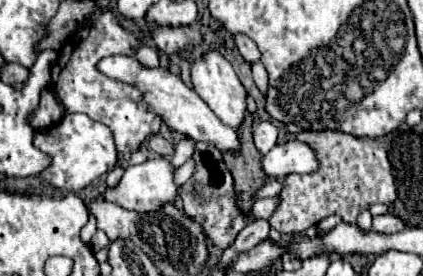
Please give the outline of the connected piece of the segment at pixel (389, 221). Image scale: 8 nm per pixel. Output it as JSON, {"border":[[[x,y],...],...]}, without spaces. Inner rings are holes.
{"border":[[[383,214],[383,216],[375,216],[373,218],[373,232],[379,234],[391,234],[391,232],[401,232],[405,228],[403,220],[393,216],[393,214]]]}

